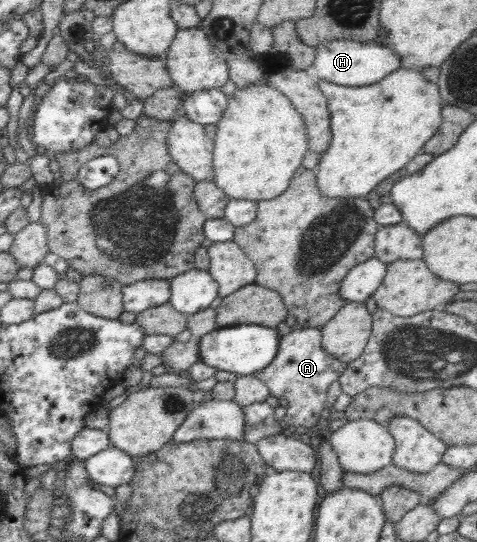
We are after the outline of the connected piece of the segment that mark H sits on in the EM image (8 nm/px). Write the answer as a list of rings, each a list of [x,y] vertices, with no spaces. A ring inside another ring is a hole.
[[[354,40],[325,41],[315,47],[316,60],[311,66],[311,72],[317,80],[324,79],[346,86],[366,86],[377,83],[386,75],[401,68],[399,56],[387,46],[377,41],[358,42]]]

